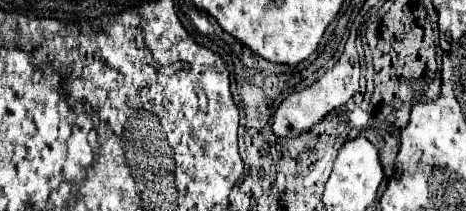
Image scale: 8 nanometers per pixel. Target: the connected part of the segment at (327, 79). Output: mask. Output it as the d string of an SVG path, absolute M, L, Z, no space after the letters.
M351 28L350 35L346 42L344 53L340 55L338 63L322 75L322 79L302 91L296 91L288 95L278 111L272 117L272 129L278 137L298 137L302 131L308 131L312 125L316 125L324 115L330 111L342 107L359 89L360 63L358 63L358 52L356 50L356 38L358 28Z

